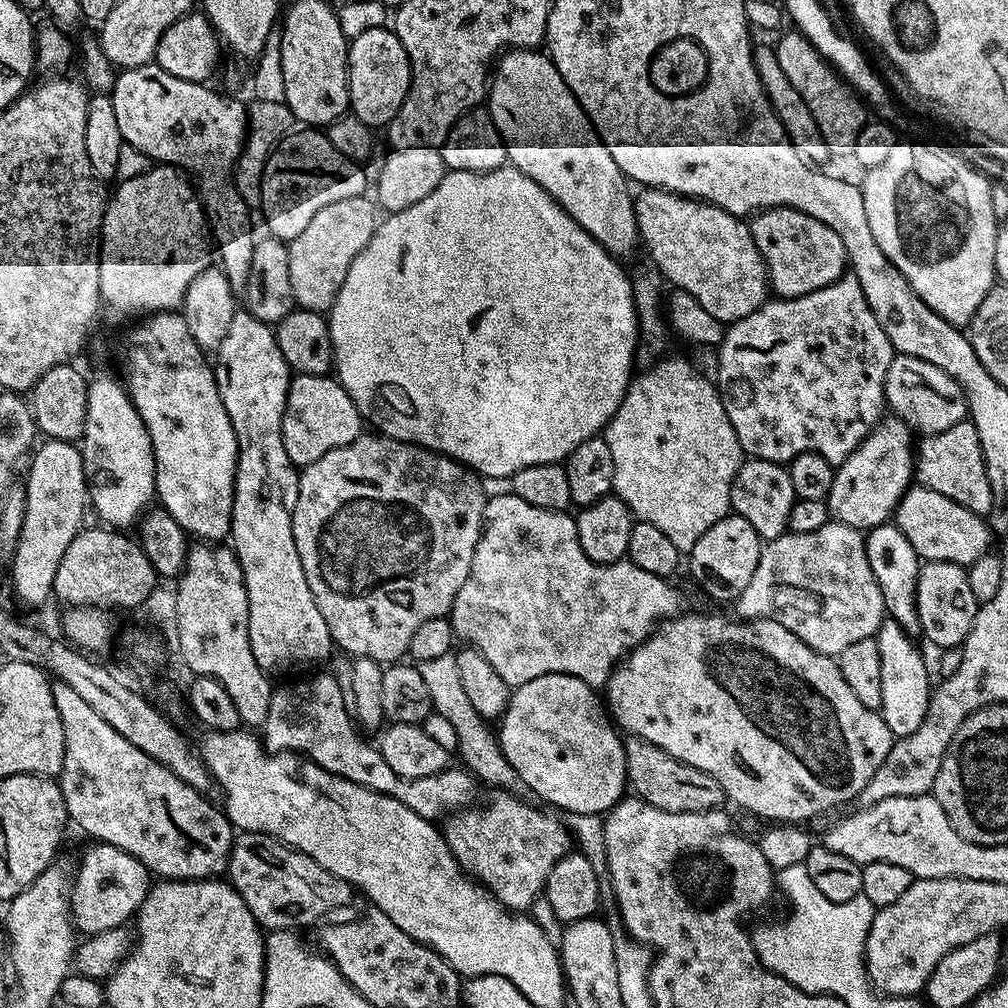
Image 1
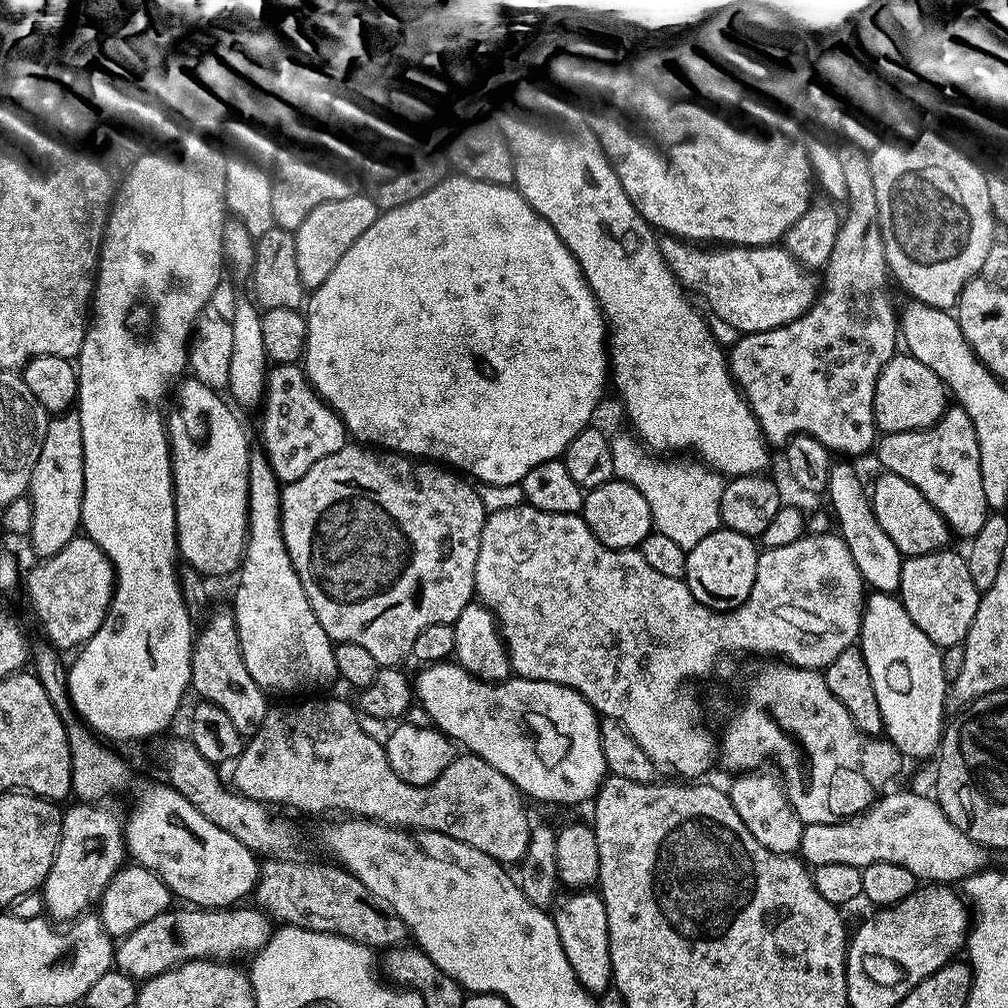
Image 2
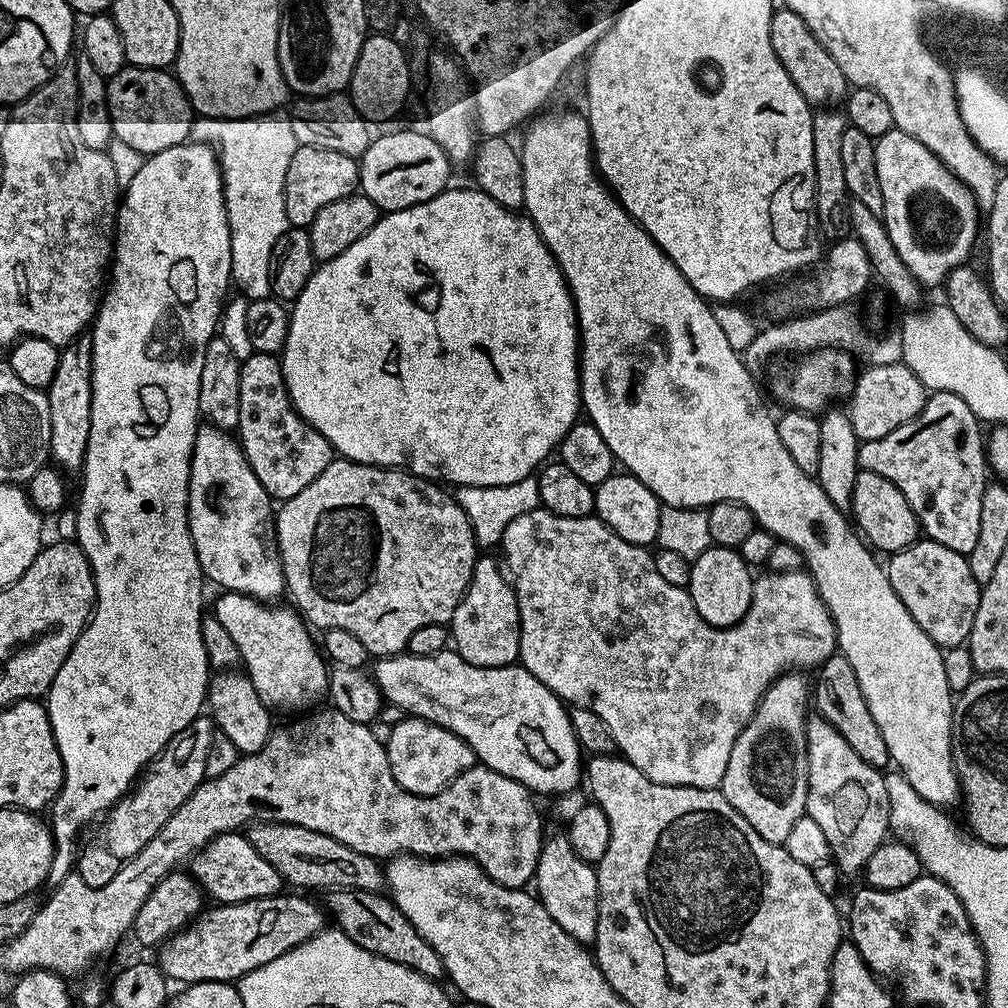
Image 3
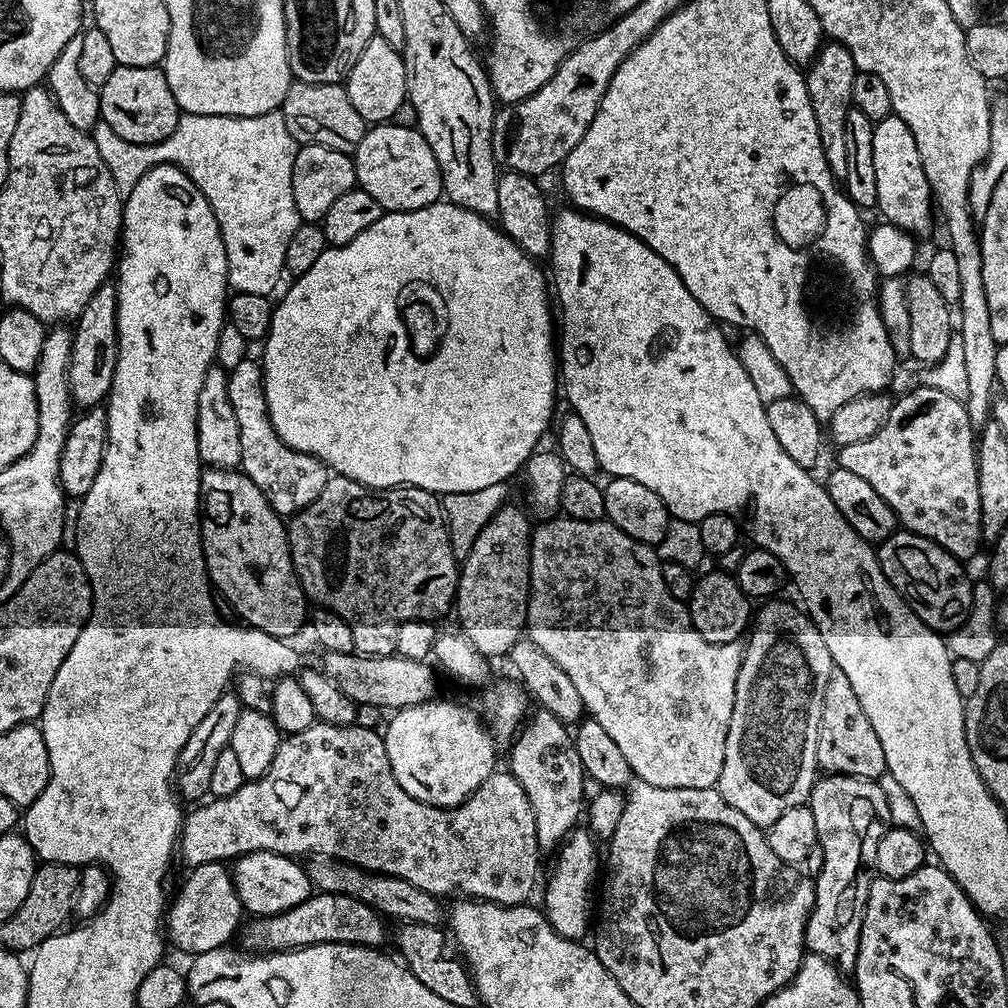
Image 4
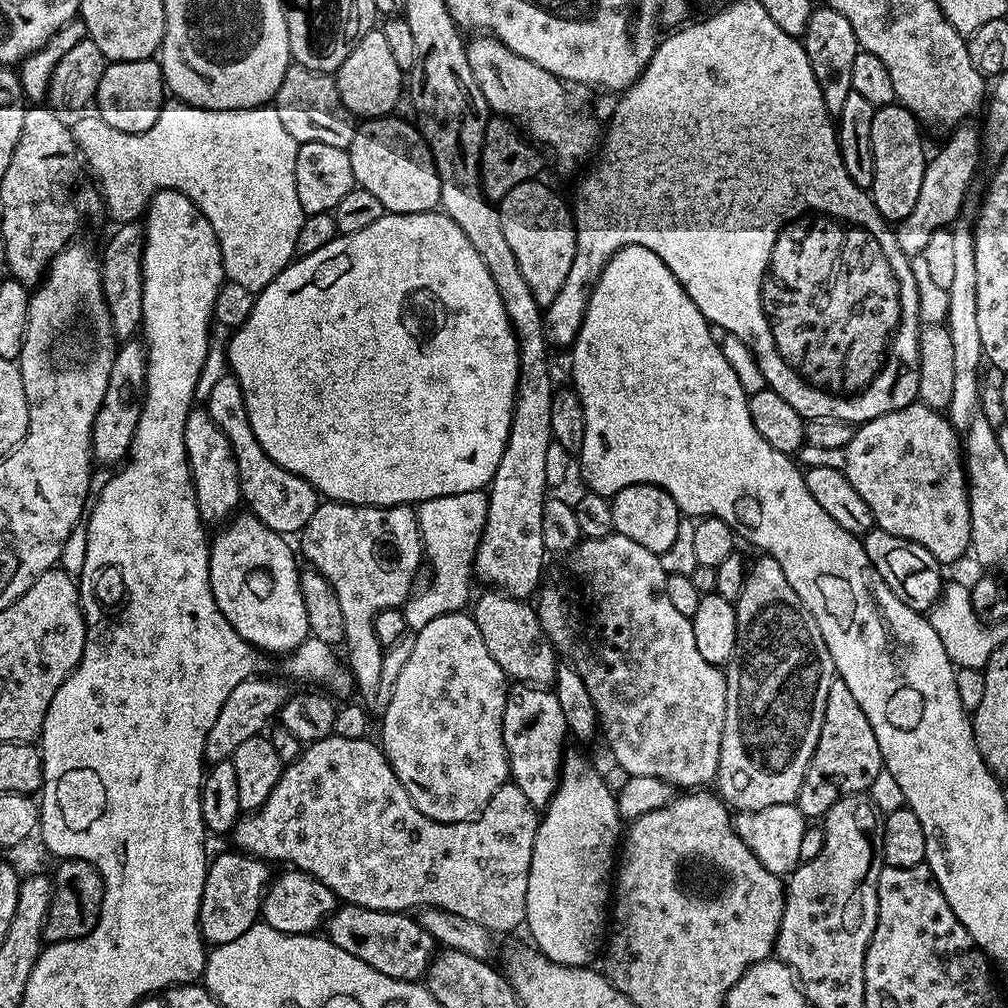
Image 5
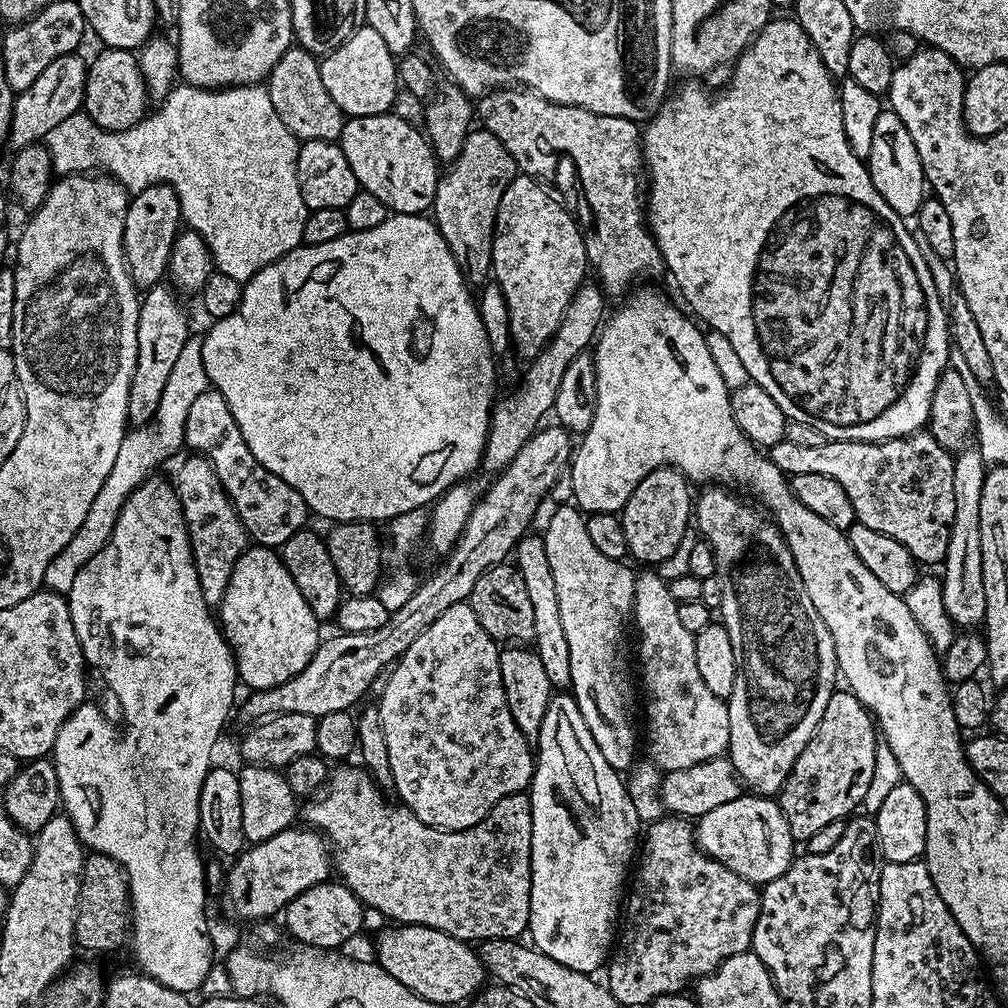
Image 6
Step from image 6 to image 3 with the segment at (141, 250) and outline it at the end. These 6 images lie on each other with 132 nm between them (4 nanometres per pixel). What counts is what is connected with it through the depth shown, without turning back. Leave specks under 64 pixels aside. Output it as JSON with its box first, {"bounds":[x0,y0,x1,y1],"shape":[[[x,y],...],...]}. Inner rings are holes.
{"bounds":[46,334,92,473],"shape":[[[81,334],[77,340],[60,348],[58,371],[46,389],[50,406],[48,451],[55,467],[65,473],[79,473],[84,467],[86,446],[90,442],[90,410],[92,409],[92,338]]]}

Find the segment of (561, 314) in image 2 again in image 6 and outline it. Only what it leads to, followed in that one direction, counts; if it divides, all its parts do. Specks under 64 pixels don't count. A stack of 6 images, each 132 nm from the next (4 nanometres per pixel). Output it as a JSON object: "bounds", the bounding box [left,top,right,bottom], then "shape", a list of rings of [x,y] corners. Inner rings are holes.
{"bounds":[202,212,498,522],"shape":[[[398,212],[389,214],[379,226],[374,226],[374,230],[362,230],[361,232],[349,230],[343,236],[334,238],[334,242],[304,244],[290,250],[282,258],[270,262],[262,270],[258,270],[258,274],[251,276],[243,285],[243,290],[240,305],[234,310],[234,314],[215,321],[211,325],[213,328],[204,332],[202,366],[208,375],[209,385],[215,388],[218,394],[222,394],[222,398],[226,398],[226,406],[230,406],[230,414],[234,414],[234,422],[238,422],[238,430],[242,430],[242,438],[246,442],[246,446],[250,446],[250,454],[254,454],[254,458],[258,458],[258,462],[262,462],[262,466],[266,466],[266,470],[270,470],[270,474],[278,474],[278,478],[282,478],[282,482],[294,486],[294,490],[298,490],[298,494],[302,494],[309,513],[316,515],[317,512],[322,519],[328,520],[327,522],[377,522],[376,520],[391,522],[398,514],[406,514],[406,510],[427,509],[429,505],[439,500],[449,488],[467,481],[468,475],[476,467],[478,469],[481,467],[484,459],[484,444],[488,441],[488,423],[492,421],[492,406],[498,396],[496,393],[498,364],[492,361],[492,348],[488,345],[488,332],[484,329],[484,320],[480,317],[480,312],[476,309],[471,294],[468,293],[470,285],[460,272],[458,262],[454,262],[454,254],[450,254],[450,246],[446,246],[446,238],[442,238],[442,234],[436,228],[435,220],[424,214],[411,216]]]}

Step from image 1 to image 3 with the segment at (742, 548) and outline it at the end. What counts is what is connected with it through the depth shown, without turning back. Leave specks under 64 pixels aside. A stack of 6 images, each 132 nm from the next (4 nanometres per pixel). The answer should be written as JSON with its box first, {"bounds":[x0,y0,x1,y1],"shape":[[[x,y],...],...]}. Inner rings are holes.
{"bounds":[688,547,753,628],"shape":[[[710,547],[701,556],[692,561],[688,593],[702,618],[715,628],[729,628],[744,617],[750,606],[753,569],[741,558],[735,548]]]}

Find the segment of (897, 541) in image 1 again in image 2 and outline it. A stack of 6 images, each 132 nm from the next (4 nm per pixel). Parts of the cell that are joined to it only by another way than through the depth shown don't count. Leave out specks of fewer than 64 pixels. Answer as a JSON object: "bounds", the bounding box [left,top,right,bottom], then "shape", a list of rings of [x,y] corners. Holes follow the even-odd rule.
{"bounds":[826,462,905,593],"shape":[[[836,462],[830,470],[826,499],[832,503],[832,512],[836,515],[835,527],[838,529],[838,535],[846,542],[846,550],[850,550],[850,555],[854,557],[854,566],[858,566],[865,585],[872,592],[899,593],[905,557],[900,555],[898,546],[894,546],[886,530],[878,526],[872,501],[866,495],[866,484],[860,481],[860,476],[852,464],[855,463]]]}

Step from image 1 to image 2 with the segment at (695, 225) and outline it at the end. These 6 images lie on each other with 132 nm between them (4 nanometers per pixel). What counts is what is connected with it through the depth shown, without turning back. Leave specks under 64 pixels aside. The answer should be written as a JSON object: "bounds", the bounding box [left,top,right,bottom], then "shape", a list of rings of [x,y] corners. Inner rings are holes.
{"bounds":[659,234,818,334],"shape":[[[667,234],[659,237],[660,249],[662,250],[662,258],[666,258],[666,266],[670,266],[670,270],[676,276],[676,281],[679,282],[683,288],[689,293],[701,296],[706,303],[709,304],[711,315],[723,318],[730,326],[734,326],[734,330],[738,330],[741,334],[746,332],[765,332],[766,330],[774,330],[778,326],[786,326],[790,322],[794,322],[802,314],[806,314],[806,310],[810,310],[812,303],[816,301],[818,295],[818,280],[816,280],[809,269],[802,267],[794,257],[786,251],[783,246],[773,246],[770,244],[763,244],[762,246],[754,246],[753,248],[741,248],[739,246],[697,246],[695,243],[687,240],[682,240],[678,236],[670,236]]]}

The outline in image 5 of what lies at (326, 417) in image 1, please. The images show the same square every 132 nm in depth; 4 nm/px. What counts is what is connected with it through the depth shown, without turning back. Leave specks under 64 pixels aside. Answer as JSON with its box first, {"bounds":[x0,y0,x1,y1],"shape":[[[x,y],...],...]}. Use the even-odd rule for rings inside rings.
{"bounds":[206,374,322,534],"shape":[[[225,374],[214,382],[206,401],[210,418],[220,427],[222,434],[230,442],[234,450],[234,458],[238,462],[238,478],[240,479],[240,494],[243,503],[248,504],[247,511],[258,519],[270,530],[281,534],[298,534],[310,522],[314,510],[322,503],[316,487],[306,478],[278,466],[258,446],[258,438],[254,438],[254,430],[250,430],[250,418],[246,414],[246,402],[242,390],[238,386],[236,377]]]}

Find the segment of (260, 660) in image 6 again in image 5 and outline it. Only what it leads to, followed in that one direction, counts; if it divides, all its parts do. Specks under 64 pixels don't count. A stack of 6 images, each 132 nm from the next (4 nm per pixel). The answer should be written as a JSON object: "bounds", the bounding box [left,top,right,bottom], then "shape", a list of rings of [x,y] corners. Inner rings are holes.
{"bounds":[208,514,309,654],"shape":[[[236,514],[231,517],[219,529],[217,536],[213,535],[210,540],[210,547],[208,550],[208,565],[210,566],[210,586],[214,594],[214,602],[218,602],[218,610],[222,610],[222,614],[226,618],[226,622],[230,622],[230,626],[234,626],[234,630],[239,636],[252,645],[254,648],[259,648],[261,653],[273,654],[272,652],[280,652],[279,654],[287,654],[301,644],[303,640],[309,639],[308,623],[306,622],[306,606],[302,606],[302,590],[300,589],[300,574],[301,569],[296,568],[296,560],[298,561],[297,553],[287,544],[285,537],[281,533],[270,530],[270,526],[266,526],[261,522],[257,516],[251,514]]]}

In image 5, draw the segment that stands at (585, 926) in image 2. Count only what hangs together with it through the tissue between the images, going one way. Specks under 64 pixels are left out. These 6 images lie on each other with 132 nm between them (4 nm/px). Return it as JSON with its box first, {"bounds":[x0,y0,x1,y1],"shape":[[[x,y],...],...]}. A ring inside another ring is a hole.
{"bounds":[502,682,569,810],"shape":[[[519,682],[509,687],[506,706],[502,710],[502,742],[508,755],[508,774],[511,783],[516,784],[538,810],[547,808],[558,790],[560,766],[564,763],[566,751],[564,739],[569,736],[555,691]]]}

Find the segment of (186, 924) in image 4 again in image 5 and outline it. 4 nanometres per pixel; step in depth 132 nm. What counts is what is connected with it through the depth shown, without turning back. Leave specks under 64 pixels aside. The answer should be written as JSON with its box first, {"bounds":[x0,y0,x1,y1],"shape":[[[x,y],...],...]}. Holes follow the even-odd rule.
{"bounds":[200,851,270,945],"shape":[[[239,851],[224,852],[208,865],[206,882],[202,886],[200,903],[200,934],[209,945],[234,942],[241,934],[246,934],[250,926],[261,919],[260,904],[264,900],[264,890],[270,883],[269,865],[263,860]]]}

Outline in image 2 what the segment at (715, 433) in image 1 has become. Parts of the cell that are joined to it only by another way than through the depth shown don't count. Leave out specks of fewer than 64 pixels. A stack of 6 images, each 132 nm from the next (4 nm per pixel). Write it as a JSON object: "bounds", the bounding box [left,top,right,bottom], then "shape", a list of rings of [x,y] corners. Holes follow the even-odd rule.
{"bounds":[611,435,726,549],"shape":[[[635,435],[611,437],[614,454],[613,477],[630,482],[642,498],[646,498],[652,515],[652,527],[666,534],[678,546],[690,549],[698,546],[706,534],[721,528],[720,507],[726,480],[715,468],[696,458],[661,458],[645,449]],[[692,459],[692,460],[684,460]]]}

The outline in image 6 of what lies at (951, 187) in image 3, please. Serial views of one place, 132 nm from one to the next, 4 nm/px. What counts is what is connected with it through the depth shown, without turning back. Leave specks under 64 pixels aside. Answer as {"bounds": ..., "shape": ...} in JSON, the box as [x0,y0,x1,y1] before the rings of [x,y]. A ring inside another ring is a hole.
{"bounds":[866,110,926,218],"shape":[[[882,110],[874,121],[874,142],[866,161],[868,173],[874,182],[874,190],[886,198],[890,210],[905,218],[915,217],[926,199],[926,181],[918,149],[906,130],[906,122],[891,110]]]}

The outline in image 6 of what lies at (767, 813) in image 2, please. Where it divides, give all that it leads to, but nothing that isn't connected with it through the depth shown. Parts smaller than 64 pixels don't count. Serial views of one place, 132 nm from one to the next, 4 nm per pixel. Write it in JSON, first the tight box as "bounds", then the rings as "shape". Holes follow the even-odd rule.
{"bounds":[694,486,838,798],"shape":[[[708,486],[701,492],[704,493],[701,496],[699,493],[694,500],[694,524],[699,535],[712,547],[712,553],[716,559],[716,570],[722,584],[722,600],[718,609],[718,616],[724,629],[730,634],[730,646],[734,646],[734,658],[738,662],[734,690],[726,701],[730,714],[730,742],[728,743],[726,759],[732,763],[736,771],[736,777],[740,779],[741,785],[749,793],[772,798],[779,793],[780,787],[786,782],[794,762],[798,762],[798,754],[802,754],[802,750],[806,750],[806,742],[810,742],[818,722],[822,722],[822,710],[826,710],[826,702],[830,702],[832,693],[837,691],[838,669],[836,667],[834,638],[830,634],[830,630],[826,630],[826,622],[822,622],[818,610],[814,610],[814,602],[810,602],[810,594],[806,594],[802,574],[798,574],[794,554],[790,554],[790,546],[786,546],[784,535],[780,533],[780,527],[772,521],[767,511],[761,510],[755,503],[749,502],[747,499],[744,499],[744,501],[739,500],[736,496],[731,496],[731,494],[736,494],[733,494],[724,486]]]}

